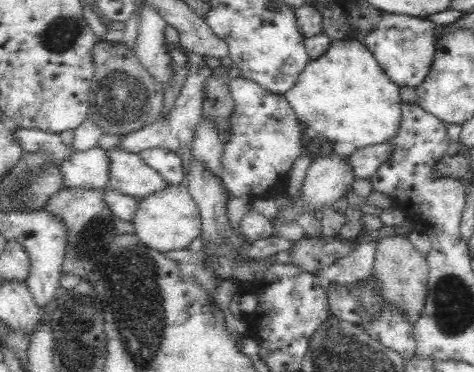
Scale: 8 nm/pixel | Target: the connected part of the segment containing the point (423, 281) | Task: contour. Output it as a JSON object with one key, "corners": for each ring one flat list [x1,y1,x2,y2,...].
{"corners":[[395,234,376,240,372,277,381,285,382,296,405,310,405,316,413,323,419,317,419,310,424,306,428,289,428,269,426,257,413,247,409,238]]}

